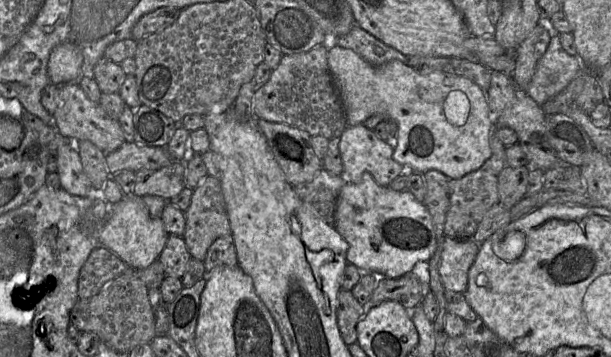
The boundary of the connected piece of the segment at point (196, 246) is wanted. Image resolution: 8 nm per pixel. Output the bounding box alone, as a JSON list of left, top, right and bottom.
[182,178,231,261]

